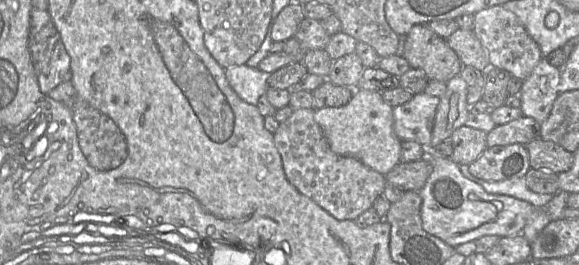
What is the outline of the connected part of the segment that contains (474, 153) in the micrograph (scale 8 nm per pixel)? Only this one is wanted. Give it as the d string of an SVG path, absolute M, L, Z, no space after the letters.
M461 126L451 135L453 153L450 157L459 166L468 166L487 148L487 133L468 126Z

